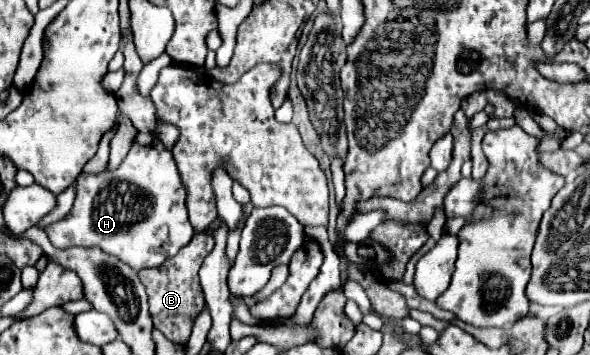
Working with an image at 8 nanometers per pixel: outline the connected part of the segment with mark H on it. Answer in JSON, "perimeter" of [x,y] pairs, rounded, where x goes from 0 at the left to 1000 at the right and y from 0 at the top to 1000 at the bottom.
{"perimeter":[[[244,380],[227,392],[220,431],[197,482],[176,482],[169,493],[136,493],[122,594],[105,623],[85,634],[78,656],[95,701],[169,696],[176,713],[203,730],[207,741],[217,741],[217,752],[224,752],[227,763],[268,752],[285,724],[295,724],[312,690],[319,690],[319,679],[329,662],[329,645],[319,623],[315,555],[319,538],[305,510],[305,487],[292,425],[285,425],[268,386]]]}

